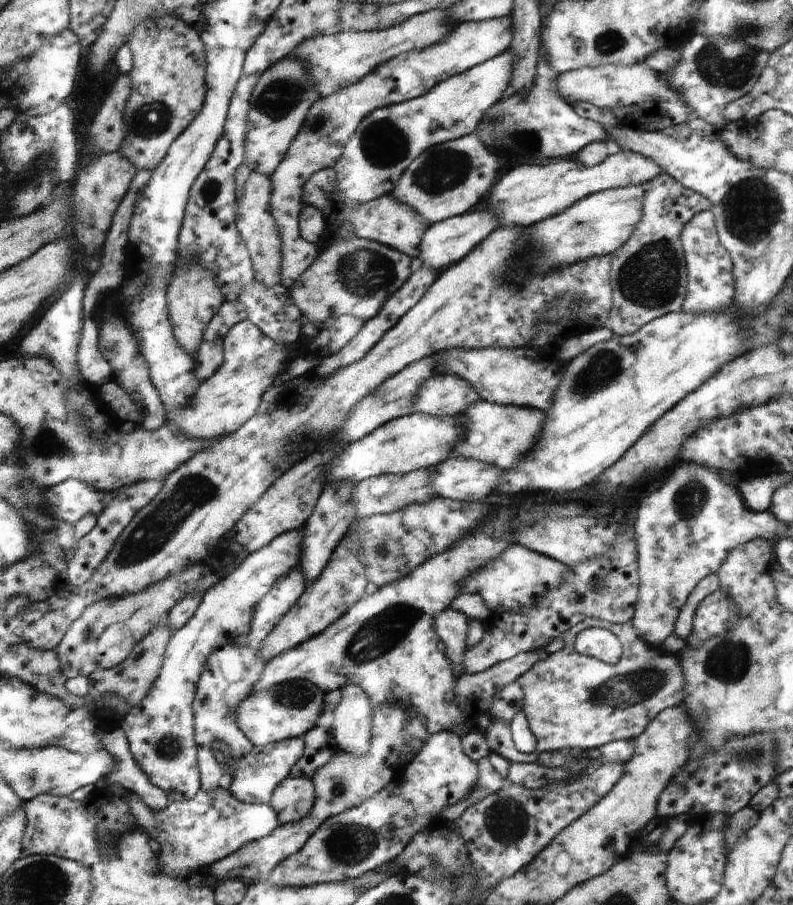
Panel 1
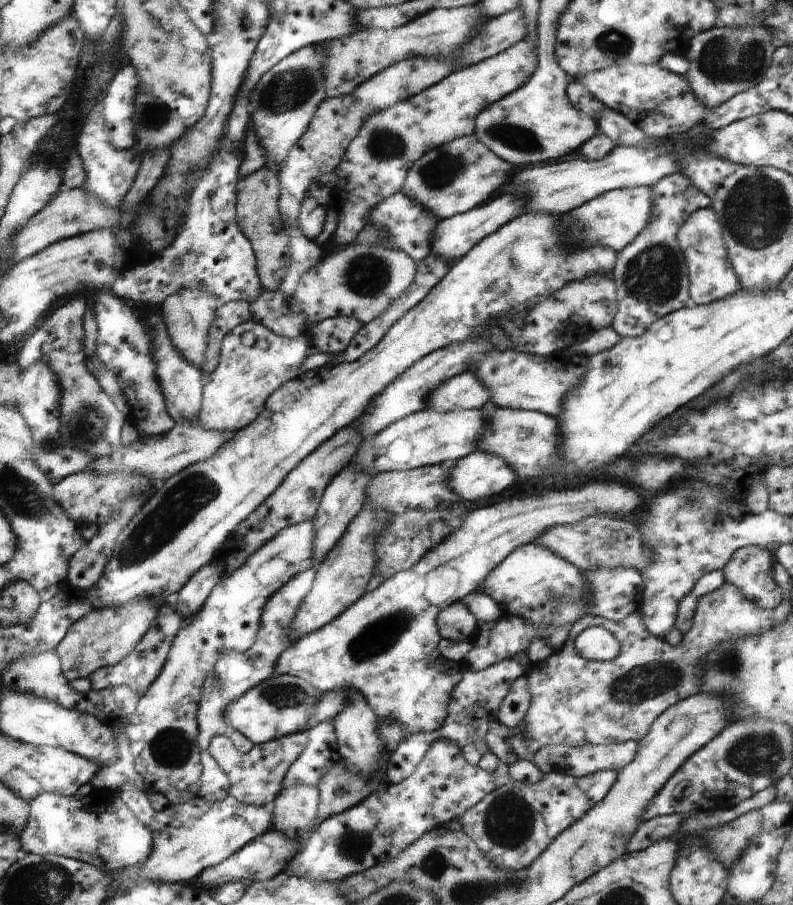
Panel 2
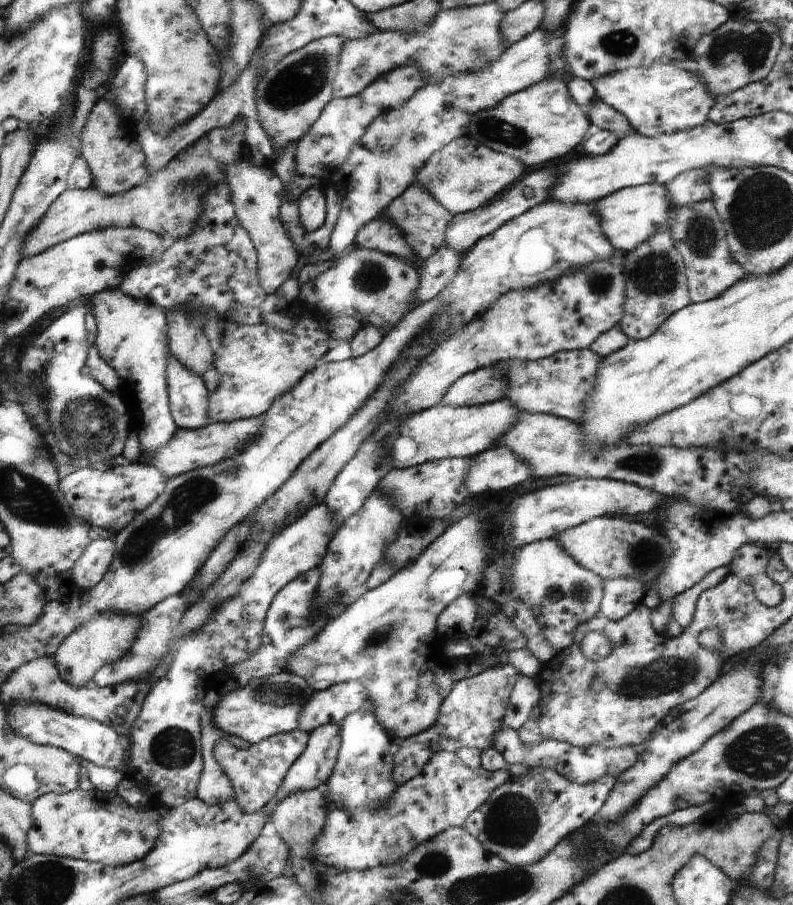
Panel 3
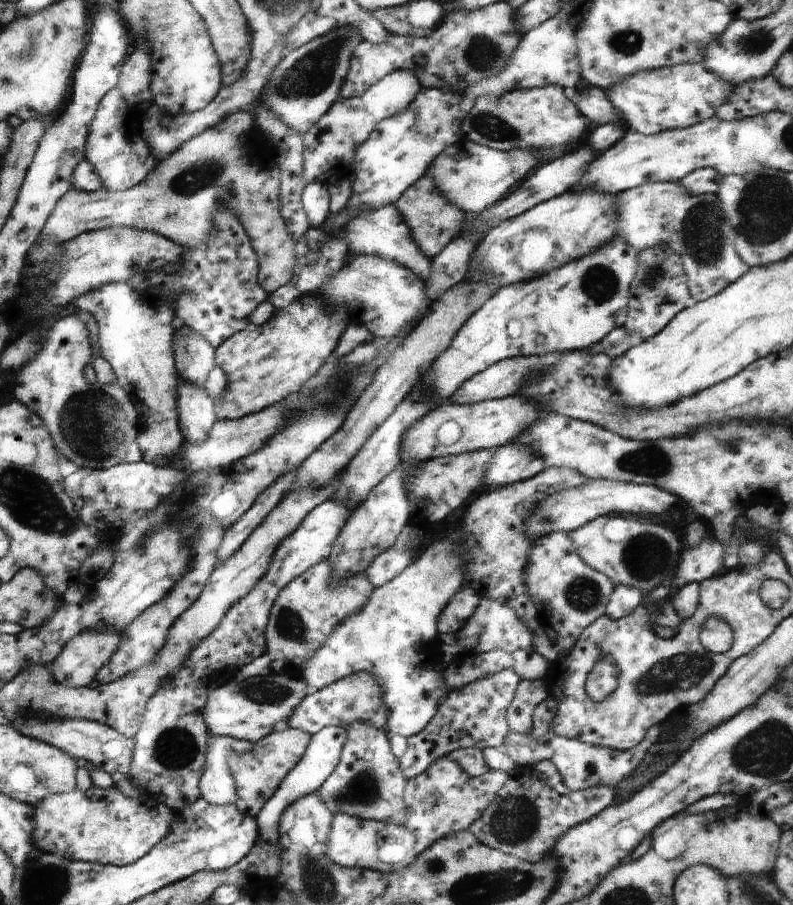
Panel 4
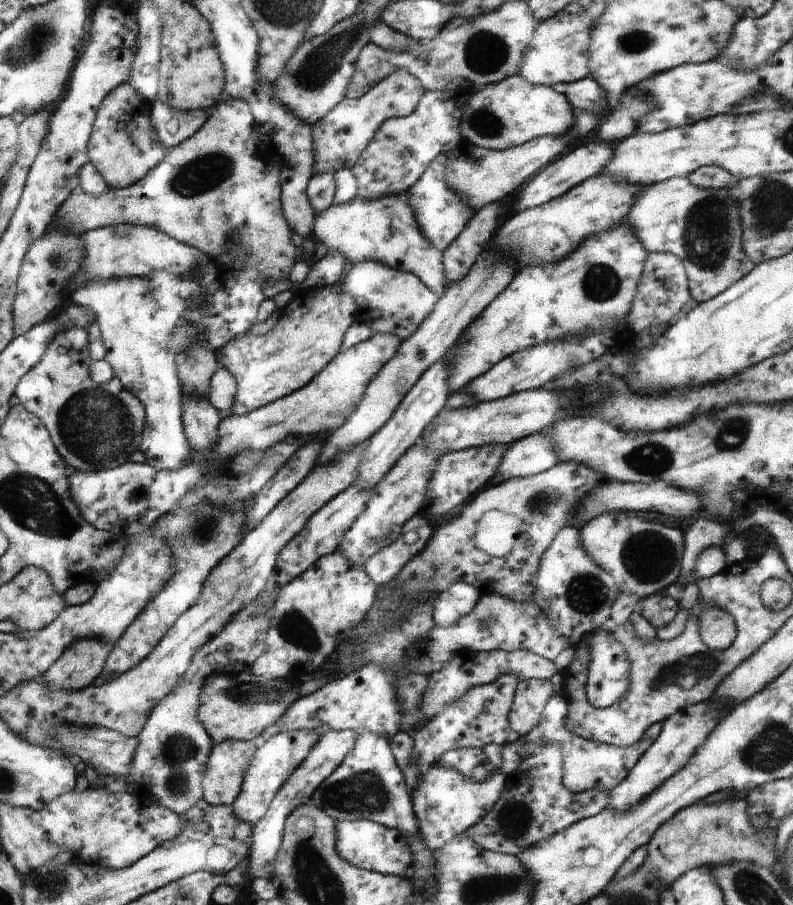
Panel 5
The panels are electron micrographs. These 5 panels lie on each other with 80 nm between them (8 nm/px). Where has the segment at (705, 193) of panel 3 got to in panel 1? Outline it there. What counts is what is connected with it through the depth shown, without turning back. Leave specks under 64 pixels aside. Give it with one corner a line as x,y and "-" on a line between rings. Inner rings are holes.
664,172
653,178
645,186
644,216
634,229
632,236
620,249
609,255
612,258
612,295
613,306
604,326
614,335
631,335
648,325
650,321
668,313
681,310
688,292
688,271
684,261
684,251
680,242
680,233
687,222
703,210
712,209
710,199
687,189
673,175

